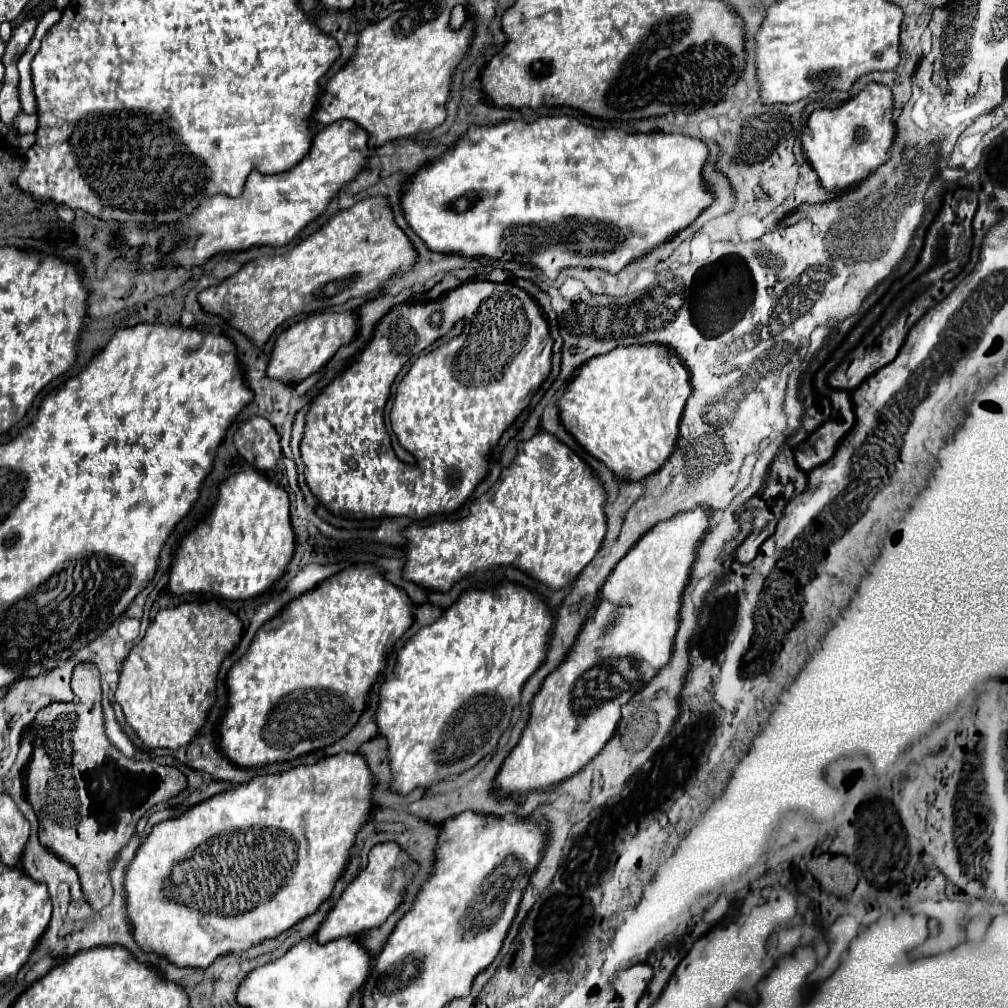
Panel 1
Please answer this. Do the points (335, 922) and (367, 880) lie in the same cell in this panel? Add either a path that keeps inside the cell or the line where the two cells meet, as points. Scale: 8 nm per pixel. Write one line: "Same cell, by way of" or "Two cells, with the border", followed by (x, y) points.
Same cell, by way of (363, 907)

